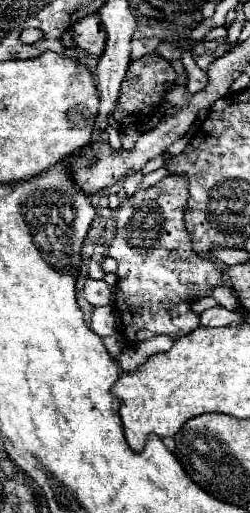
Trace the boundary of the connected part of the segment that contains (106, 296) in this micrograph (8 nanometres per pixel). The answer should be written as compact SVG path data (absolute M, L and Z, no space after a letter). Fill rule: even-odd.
M87 279L87 283L85 283L85 299L93 307L99 307L99 305L115 305L113 287L109 287L105 281Z

